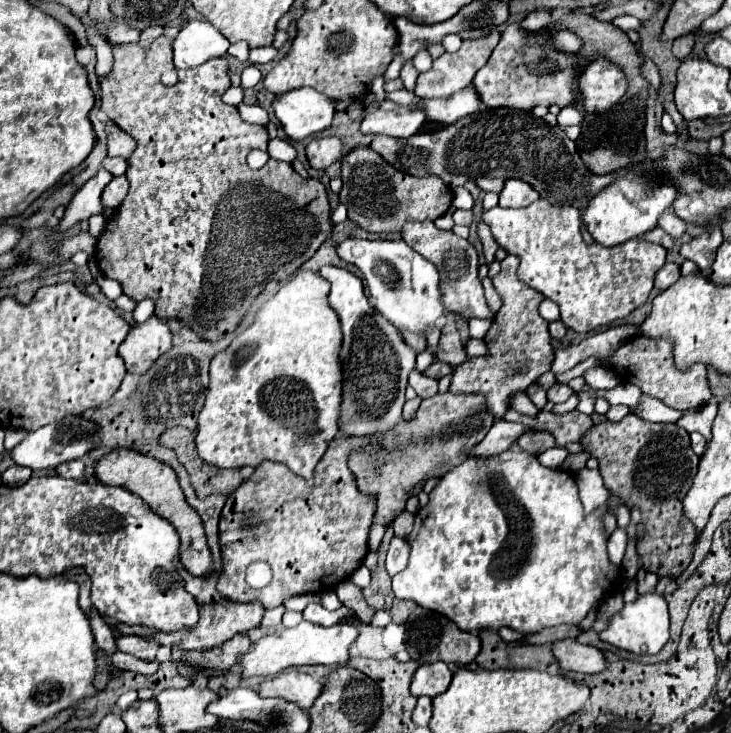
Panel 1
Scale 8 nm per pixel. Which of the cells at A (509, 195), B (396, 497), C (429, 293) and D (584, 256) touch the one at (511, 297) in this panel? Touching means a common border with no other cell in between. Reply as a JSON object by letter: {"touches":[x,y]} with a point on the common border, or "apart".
{"A":"apart","B":{"touches":[477,394]},"C":"apart","D":{"touches":[522,281]}}

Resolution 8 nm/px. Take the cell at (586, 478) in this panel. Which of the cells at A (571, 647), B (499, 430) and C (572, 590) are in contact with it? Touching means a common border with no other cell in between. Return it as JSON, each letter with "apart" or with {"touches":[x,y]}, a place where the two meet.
{"A":"apart","B":"apart","C":{"touches":[580,498]}}

